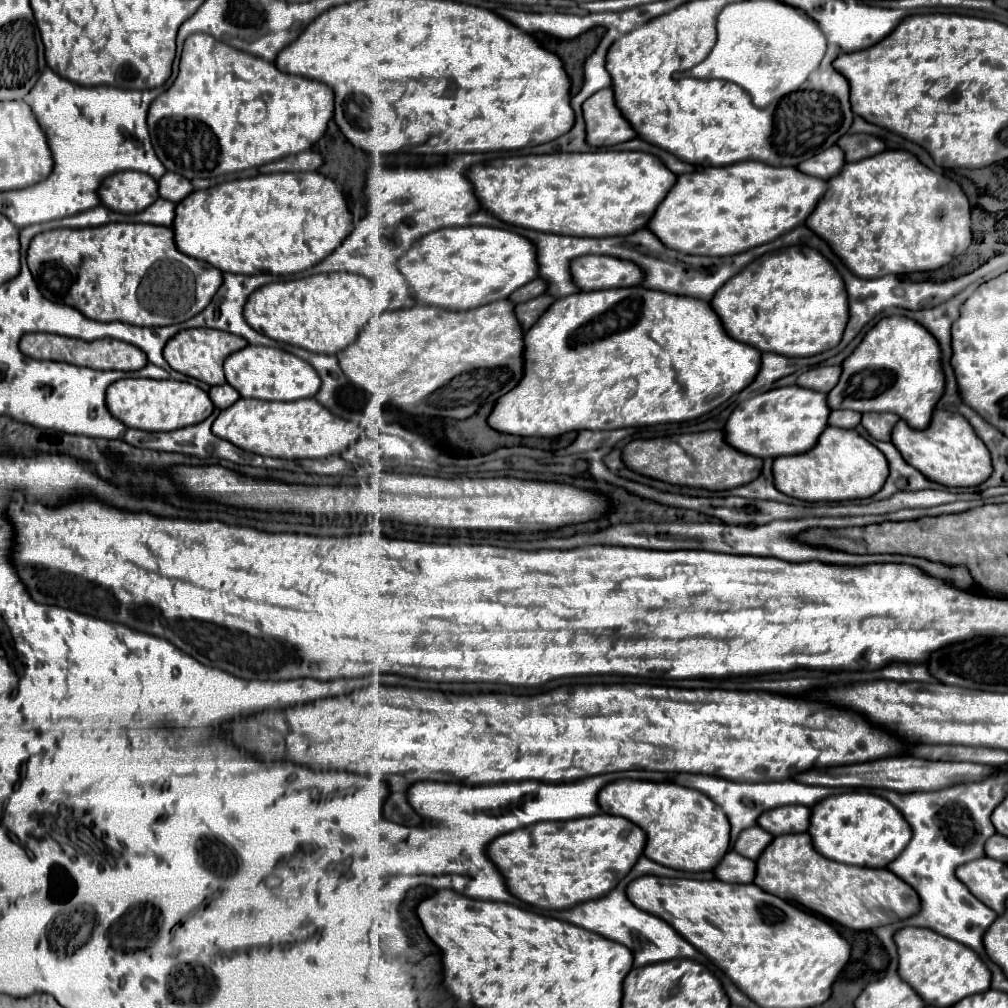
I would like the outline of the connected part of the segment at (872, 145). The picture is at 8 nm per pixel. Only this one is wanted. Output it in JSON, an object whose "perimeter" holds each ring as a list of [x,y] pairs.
{"perimeter":[[[846,135],[838,141],[838,147],[844,151],[846,155],[846,163],[852,163],[852,161],[860,161],[860,159],[866,159],[866,157],[872,157],[874,153],[882,153],[886,149],[886,145],[878,139],[878,137],[872,137],[872,135]]]}

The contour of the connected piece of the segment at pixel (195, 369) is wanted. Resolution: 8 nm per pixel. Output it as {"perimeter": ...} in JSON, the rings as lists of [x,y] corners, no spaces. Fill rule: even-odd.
{"perimeter":[[[186,329],[176,333],[166,345],[164,345],[164,359],[168,361],[168,365],[188,377],[194,377],[198,381],[204,381],[208,385],[222,385],[226,383],[224,379],[224,371],[222,371],[222,363],[224,359],[238,351],[244,349],[248,343],[242,341],[242,337],[234,337],[226,331],[216,331],[216,329]]]}

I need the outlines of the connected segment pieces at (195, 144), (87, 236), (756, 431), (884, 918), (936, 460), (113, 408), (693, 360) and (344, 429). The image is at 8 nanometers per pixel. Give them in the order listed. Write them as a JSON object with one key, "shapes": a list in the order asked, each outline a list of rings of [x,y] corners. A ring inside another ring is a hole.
{"shapes":[[[[194,33],[184,41],[176,81],[150,103],[148,129],[156,157],[166,171],[178,173],[186,179],[218,177],[260,167],[290,153],[296,155],[310,149],[324,135],[332,111],[334,95],[324,83],[282,73],[270,61],[262,61],[250,53],[224,45],[206,33]]],[[[106,223],[88,229],[54,229],[38,233],[38,237],[30,241],[26,261],[32,277],[38,281],[40,293],[46,299],[70,305],[88,319],[102,323],[122,321],[138,327],[162,327],[182,323],[202,311],[214,297],[216,289],[222,285],[222,271],[176,249],[174,233],[170,227],[148,223]],[[160,259],[180,261],[194,273],[196,297],[192,307],[182,315],[154,315],[138,303],[136,291],[142,277],[152,267],[152,263]]],[[[798,385],[772,389],[752,399],[740,403],[732,415],[728,417],[724,431],[726,443],[734,445],[740,453],[766,459],[766,457],[782,457],[782,455],[800,455],[810,451],[818,441],[820,433],[826,429],[830,409],[826,405],[826,395],[804,389]]],[[[808,833],[778,835],[756,861],[754,885],[774,893],[784,901],[798,903],[814,913],[820,913],[850,929],[872,929],[876,925],[896,923],[918,913],[918,895],[910,885],[888,869],[850,867],[828,861],[812,847]]],[[[936,409],[930,425],[922,431],[898,421],[892,429],[892,443],[908,465],[918,469],[926,479],[944,487],[974,487],[992,475],[992,461],[986,445],[978,439],[974,429],[970,429],[970,423],[958,413]]],[[[120,379],[106,389],[106,407],[122,423],[132,429],[154,431],[154,427],[186,427],[204,421],[214,405],[200,387],[184,381],[158,379]]],[[[624,287],[624,289],[602,289],[602,291],[580,291],[568,297],[558,297],[542,315],[540,319],[528,329],[524,335],[524,377],[522,381],[504,397],[500,397],[488,417],[488,425],[498,433],[518,435],[518,437],[558,437],[570,431],[582,431],[582,429],[622,429],[622,427],[650,427],[650,425],[662,425],[662,423],[682,423],[692,421],[724,401],[728,401],[732,395],[740,393],[744,387],[748,387],[758,369],[762,353],[746,343],[734,341],[726,335],[722,329],[720,319],[712,311],[712,307],[706,301],[692,299],[692,297],[680,297],[670,295],[662,291],[652,291],[644,287]]],[[[238,399],[228,409],[220,411],[212,423],[212,433],[236,447],[278,459],[320,459],[340,455],[356,439],[360,439],[360,425],[340,419],[326,411],[314,399],[298,399],[290,403],[268,403],[260,399]]]]}

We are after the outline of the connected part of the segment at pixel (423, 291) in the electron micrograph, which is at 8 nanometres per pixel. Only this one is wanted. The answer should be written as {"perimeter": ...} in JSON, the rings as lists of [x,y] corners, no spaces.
{"perimeter":[[[448,227],[418,239],[398,261],[412,299],[448,311],[466,311],[492,301],[508,299],[512,291],[538,277],[534,245],[508,229]]]}

